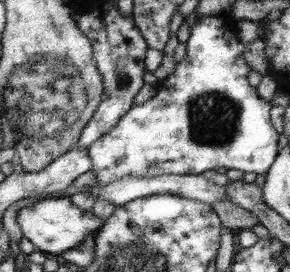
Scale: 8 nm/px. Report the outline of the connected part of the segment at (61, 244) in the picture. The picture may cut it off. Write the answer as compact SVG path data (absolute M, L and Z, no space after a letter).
M69 197L50 198L20 209L17 215L22 235L29 239L35 249L46 255L60 256L74 249L88 238L99 233L104 221L93 213L80 209Z

